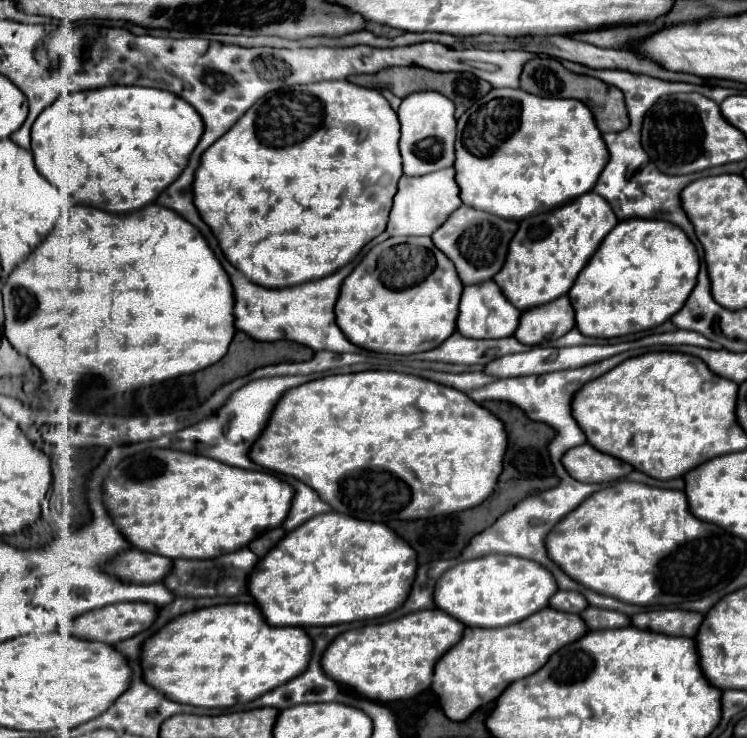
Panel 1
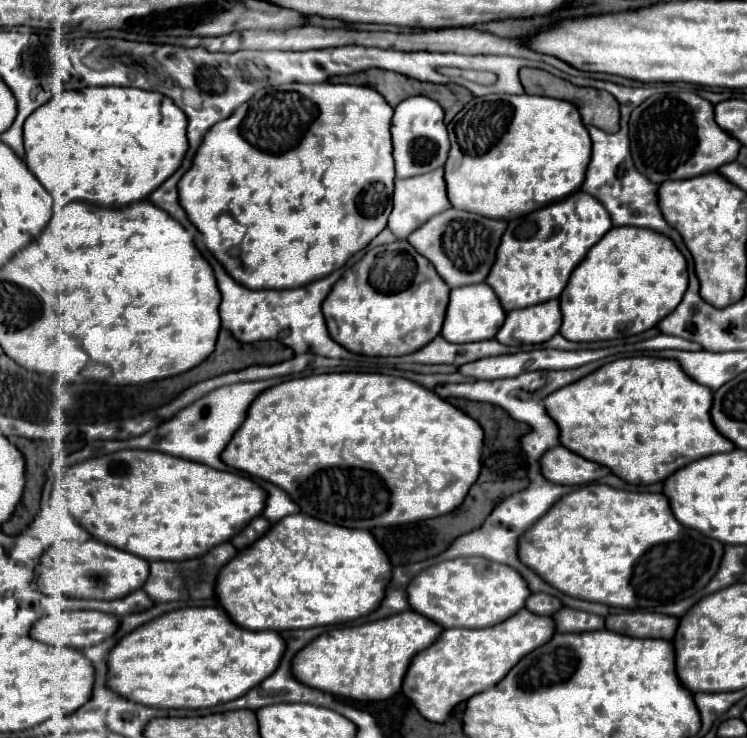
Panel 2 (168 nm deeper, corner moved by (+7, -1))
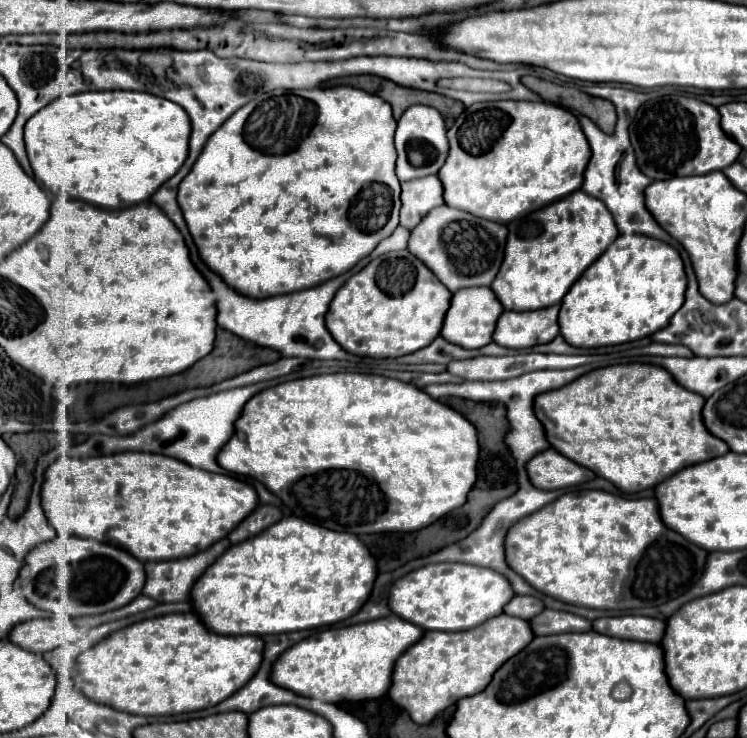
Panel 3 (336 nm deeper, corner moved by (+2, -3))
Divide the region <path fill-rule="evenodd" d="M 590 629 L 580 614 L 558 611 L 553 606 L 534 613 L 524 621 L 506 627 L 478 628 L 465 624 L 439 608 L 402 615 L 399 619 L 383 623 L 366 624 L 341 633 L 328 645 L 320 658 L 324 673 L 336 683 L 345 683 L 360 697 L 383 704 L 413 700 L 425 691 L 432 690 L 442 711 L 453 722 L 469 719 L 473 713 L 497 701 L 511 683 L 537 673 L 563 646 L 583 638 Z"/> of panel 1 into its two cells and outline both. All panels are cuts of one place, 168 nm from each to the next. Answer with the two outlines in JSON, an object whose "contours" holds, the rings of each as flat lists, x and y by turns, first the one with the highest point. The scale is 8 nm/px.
{"contours":[[[553,606,534,613,524,621,507,625,506,627,478,628,466,627,463,638,455,647,447,650,435,665,434,679,431,690,437,696,442,711,453,722,462,722,469,719,473,713,490,703,497,701,511,683,520,681,528,675,537,673,563,646,583,638,590,629,584,624,580,614,558,611]],[[439,608,408,613,399,619,366,624,341,633,324,650,320,658,320,666,332,681,349,685,361,695,360,697,370,701,388,705,394,701,413,700,425,691,431,690,437,661,447,650,461,641,465,629,465,624]]]}

